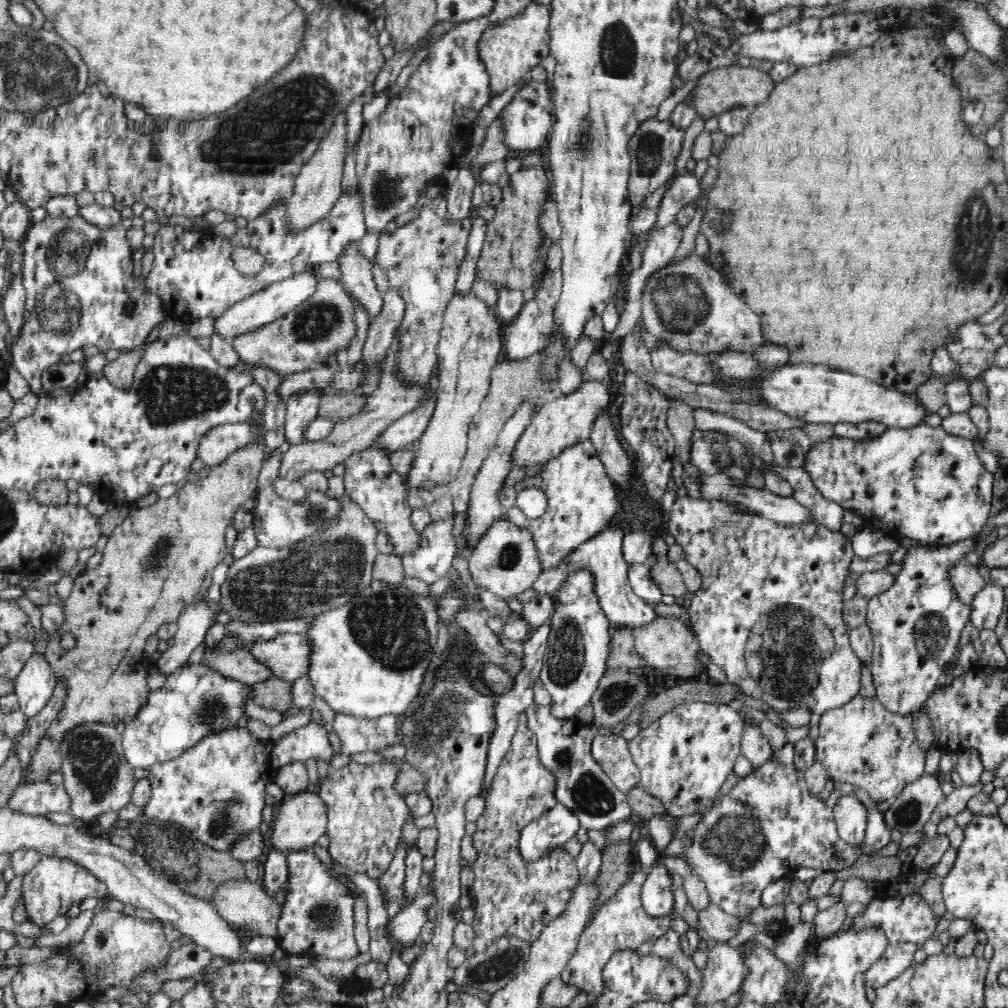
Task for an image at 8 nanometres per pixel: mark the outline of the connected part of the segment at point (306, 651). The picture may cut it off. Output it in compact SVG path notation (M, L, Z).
M291 633L277 636L269 641L254 642L249 650L272 667L273 676L286 681L298 680L310 672L312 662L312 639L310 633Z

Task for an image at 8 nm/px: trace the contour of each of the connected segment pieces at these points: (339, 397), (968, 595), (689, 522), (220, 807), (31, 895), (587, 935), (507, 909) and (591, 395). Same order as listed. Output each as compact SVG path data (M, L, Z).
M326 393L320 396L319 417L330 418L335 424L352 419L368 406L364 393Z
M966 559L955 565L950 571L950 581L954 585L954 590L958 593L958 598L970 604L972 599L986 586L984 574L980 573L979 568L972 566Z
M690 496L685 497L677 497L673 503L673 506L670 508L670 512L668 512L666 516L666 530L673 535L676 540L676 544L682 546L685 560L690 562L692 566L694 566L700 573L702 573L702 586L696 591L694 597L691 598L691 603L688 609L689 613L689 624L693 626L693 631L698 635L698 639L700 639L700 646L701 649L704 651L706 656L710 657L710 662L712 664L716 664L716 666L721 666L726 674L726 680L730 684L738 685L744 689L745 694L747 696L753 697L754 699L758 700L766 700L766 696L770 695L770 697L774 698L782 698L782 700L788 700L788 702L795 701L796 705L800 705L801 701L806 703L806 709L808 709L811 714L817 713L819 715L824 714L827 710L832 710L836 708L844 707L848 702L851 702L853 699L856 699L859 696L860 690L860 682L862 682L862 663L858 660L858 657L855 655L853 650L851 649L851 642L850 642L850 635L849 635L849 628L847 624L843 621L842 618L842 607L843 607L843 600L842 600L842 593L843 588L846 584L849 583L850 580L850 570L849 566L854 556L853 546L850 536L843 535L841 531L832 531L826 526L822 525L822 523L818 523L816 521L808 522L808 524L804 524L804 526L782 526L780 524L776 524L773 520L767 519L766 517L762 517L761 515L756 514L755 516L748 516L747 514L739 514L736 508L733 506L729 506L727 502L719 501L719 500L706 500L706 499L699 499L696 500Z
M310 719L308 724L290 731L276 741L255 738L244 724L234 726L231 730L224 730L220 735L206 736L204 740L188 748L182 756L173 761L149 766L147 779L151 784L151 798L145 807L144 814L164 823L185 827L194 837L199 838L214 850L228 851L236 837L252 829L263 827L262 809L267 795L266 785L275 782L277 770L281 766L294 761L305 761L308 758L330 762L334 751L329 742L328 733L324 725Z
M42 855L40 860L24 874L21 897L24 899L29 921L35 923L45 934L46 925L58 916L66 916L74 903L80 904L84 898L102 900L107 886L92 871L76 863L74 859L58 855Z
M645 870L631 872L628 880L620 887L616 895L606 902L606 905L582 932L576 952L561 973L561 978L567 984L580 988L590 997L600 996L604 991L603 969L605 964L611 960L612 955L616 952L624 952L624 950L636 950L646 940L653 937L658 938L658 936L670 932L670 923L667 920L648 917L642 907L640 889L646 875Z
M526 710L520 711L517 714L517 727L511 745L502 764L498 766L496 778L486 796L488 797L486 810L480 818L477 818L476 832L472 836L472 844L476 848L478 858L471 866L474 872L474 882L469 890L469 896L474 901L472 907L475 911L475 921L472 926L476 936L473 946L477 953L485 952L492 942L505 936L516 936L529 942L536 941L542 930L553 921L560 919L571 904L574 890L579 882L577 858L564 848L551 852L548 856L536 860L534 864L524 864L517 849L522 829L536 819L546 816L549 810L558 803L553 793L554 787L554 777L539 761L537 736L528 727Z
M584 376L579 385L568 394L562 393L540 406L532 418L532 425L521 439L515 453L515 466L544 465L559 456L565 449L592 437L593 429L610 406L612 394L600 379Z

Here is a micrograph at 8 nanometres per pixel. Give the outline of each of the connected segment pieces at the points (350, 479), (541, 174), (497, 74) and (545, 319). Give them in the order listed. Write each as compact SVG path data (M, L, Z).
M370 447L354 452L343 464L346 494L362 507L364 514L376 523L380 532L388 534L392 539L394 554L401 557L414 552L419 533L414 530L410 521L413 508L409 506L409 492L404 487L402 476L393 470L389 457Z
M545 159L509 174L507 183L502 185L501 201L494 205L496 214L485 225L485 237L475 270L477 280L489 282L498 290L524 291L533 287L540 274L547 270L546 258L551 245L542 232L540 216L548 198L556 199L554 188L556 185Z
M530 2L515 18L502 22L482 34L478 44L480 59L484 61L491 77L492 96L498 96L506 89L520 83L544 58L550 56L549 20L550 8L546 4Z
M547 297L534 298L525 302L512 324L503 324L504 353L509 360L523 359L542 350L553 331L554 311Z

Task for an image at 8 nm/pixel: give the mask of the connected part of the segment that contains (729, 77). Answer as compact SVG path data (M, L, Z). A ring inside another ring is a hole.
M732 64L727 67L718 67L704 74L690 91L689 97L698 111L698 118L703 118L705 121L712 116L718 117L734 107L751 109L758 104L764 104L770 98L774 88L776 88L776 82L772 80L769 72L762 72L762 70L751 66L741 67L739 64Z

